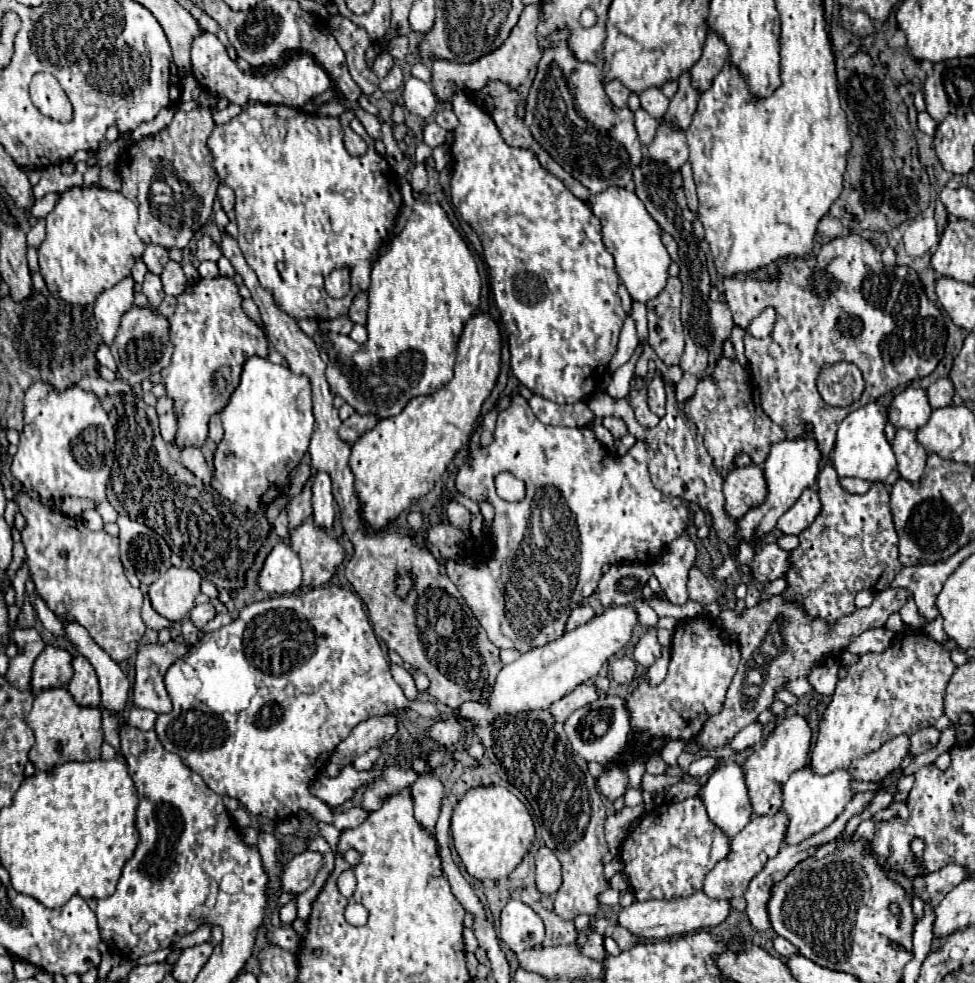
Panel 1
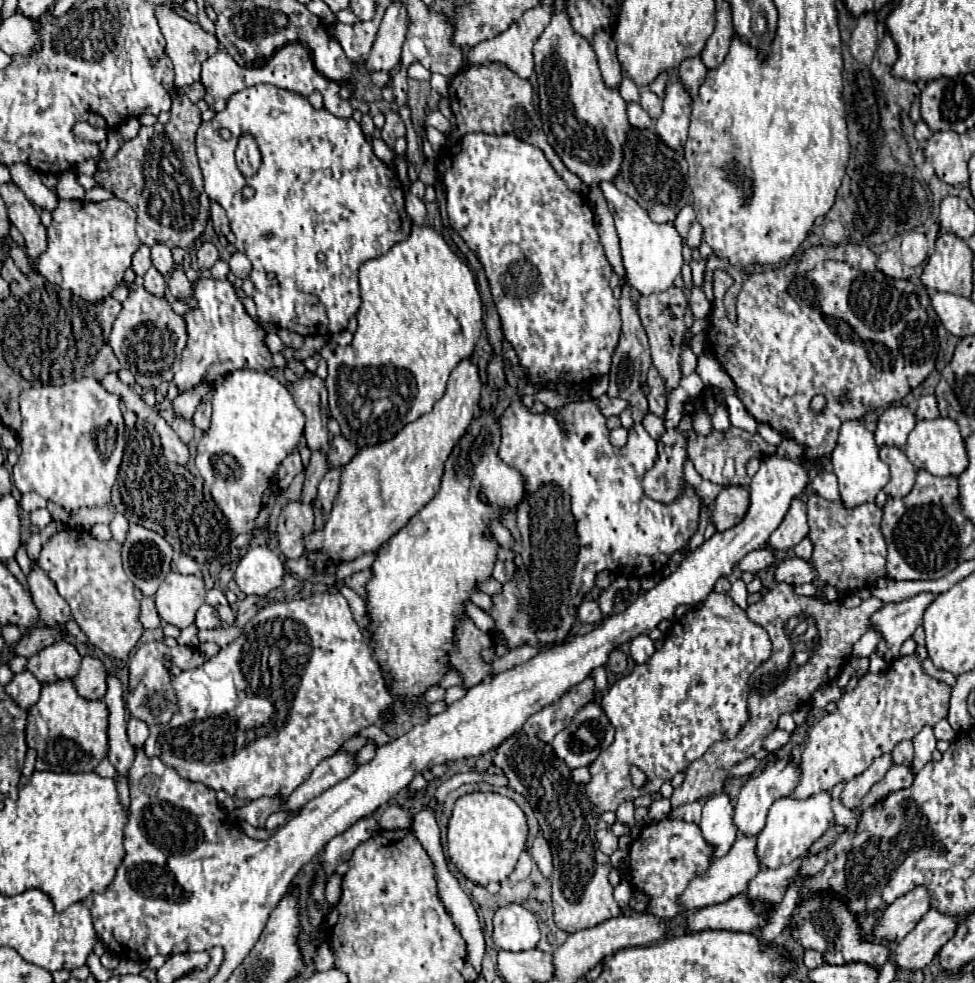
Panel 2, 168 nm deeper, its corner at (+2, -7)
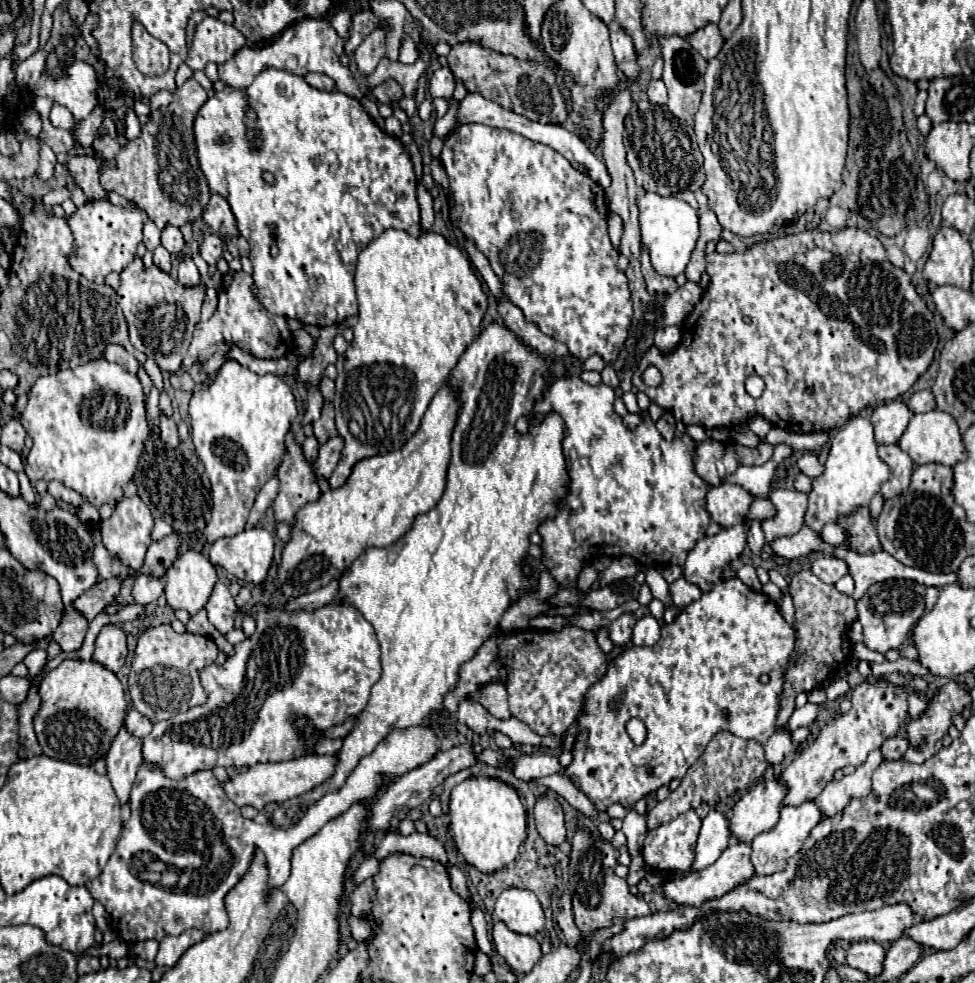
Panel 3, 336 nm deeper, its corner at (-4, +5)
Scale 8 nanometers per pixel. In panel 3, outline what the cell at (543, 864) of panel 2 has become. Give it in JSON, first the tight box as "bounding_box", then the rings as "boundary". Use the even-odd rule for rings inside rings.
{"bounding_box":[534,796,566,846],"boundary":[[[550,796],[538,798],[534,816],[536,816],[536,828],[548,846],[560,846],[566,840],[564,814],[554,798]]]}

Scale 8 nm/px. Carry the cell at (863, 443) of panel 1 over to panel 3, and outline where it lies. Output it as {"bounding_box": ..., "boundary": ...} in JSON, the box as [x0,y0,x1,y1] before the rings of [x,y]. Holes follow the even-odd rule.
{"bounding_box":[806,418,892,532],"boundary":[[[850,418],[842,428],[836,430],[830,442],[830,454],[824,464],[824,474],[812,480],[812,492],[808,494],[810,504],[806,512],[806,526],[814,532],[828,522],[836,522],[838,514],[852,514],[856,506],[868,504],[880,486],[892,476],[892,468],[878,456],[878,444],[874,440],[874,428],[868,418]]]}

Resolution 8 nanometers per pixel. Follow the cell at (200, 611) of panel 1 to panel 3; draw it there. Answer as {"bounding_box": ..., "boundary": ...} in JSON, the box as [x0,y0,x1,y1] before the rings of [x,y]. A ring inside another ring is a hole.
{"bounding_box":[206,582,238,634],"boundary":[[[216,582],[214,592],[206,604],[206,612],[208,612],[208,620],[222,632],[226,634],[228,630],[234,628],[236,622],[236,612],[238,606],[234,604],[232,594],[228,592],[228,588],[222,582]]]}

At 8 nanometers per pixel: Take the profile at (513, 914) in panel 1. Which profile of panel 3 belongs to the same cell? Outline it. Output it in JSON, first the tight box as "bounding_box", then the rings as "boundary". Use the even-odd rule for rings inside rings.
{"bounding_box":[494,888,546,936],"boundary":[[[508,888],[498,896],[494,918],[504,922],[512,932],[528,936],[542,932],[546,922],[536,894],[520,888]]]}

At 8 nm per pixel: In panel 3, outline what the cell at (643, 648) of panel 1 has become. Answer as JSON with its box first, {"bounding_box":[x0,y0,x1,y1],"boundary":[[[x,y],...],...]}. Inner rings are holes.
{"bounding_box":[632,616,660,646],"boundary":[[[644,616],[636,622],[632,642],[634,646],[654,646],[660,640],[660,624],[654,620],[654,616]]]}

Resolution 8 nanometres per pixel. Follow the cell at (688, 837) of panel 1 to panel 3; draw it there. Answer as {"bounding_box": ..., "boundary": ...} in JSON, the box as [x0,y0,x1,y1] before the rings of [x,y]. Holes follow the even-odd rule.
{"bounding_box":[642,810,700,874],"boundary":[[[688,810],[676,820],[648,830],[642,846],[644,862],[654,870],[672,870],[676,874],[690,872],[700,824],[698,814]]]}

